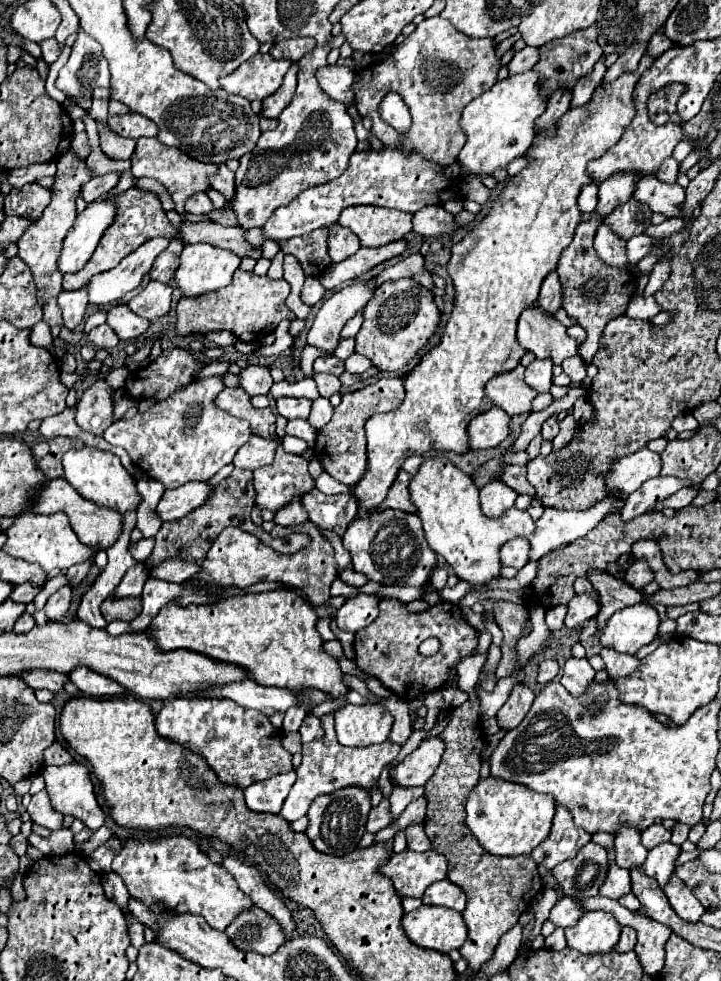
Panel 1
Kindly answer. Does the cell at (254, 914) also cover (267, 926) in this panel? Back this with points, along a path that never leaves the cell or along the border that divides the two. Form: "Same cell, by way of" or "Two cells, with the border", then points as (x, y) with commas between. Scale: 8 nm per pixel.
Same cell, by way of (260, 918)

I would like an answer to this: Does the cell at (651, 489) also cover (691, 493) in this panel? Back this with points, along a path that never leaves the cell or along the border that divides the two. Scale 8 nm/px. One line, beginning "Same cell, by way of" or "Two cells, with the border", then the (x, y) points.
Two cells, with the border (649, 511), (649, 509), (653, 505), (657, 503), (659, 504), (661, 501), (664, 501), (671, 495), (675, 494), (683, 487), (691, 487), (699, 492)

